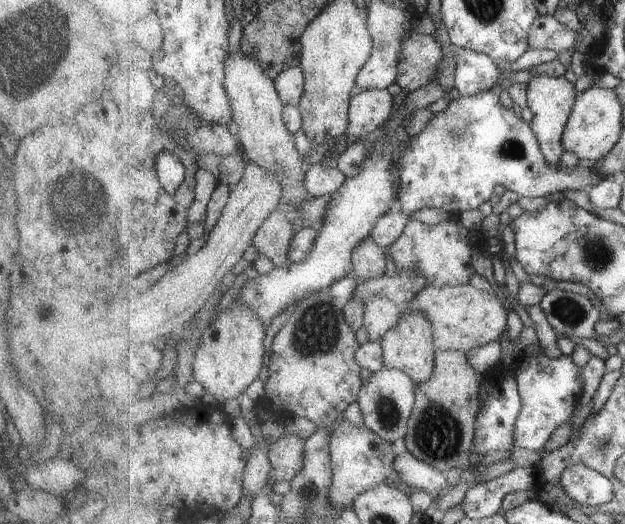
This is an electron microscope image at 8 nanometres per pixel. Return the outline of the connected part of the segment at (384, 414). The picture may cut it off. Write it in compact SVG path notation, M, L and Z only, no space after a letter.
M383 368L373 373L364 382L357 400L364 424L389 443L405 438L409 431L409 420L415 407L417 385L408 373L398 369Z

